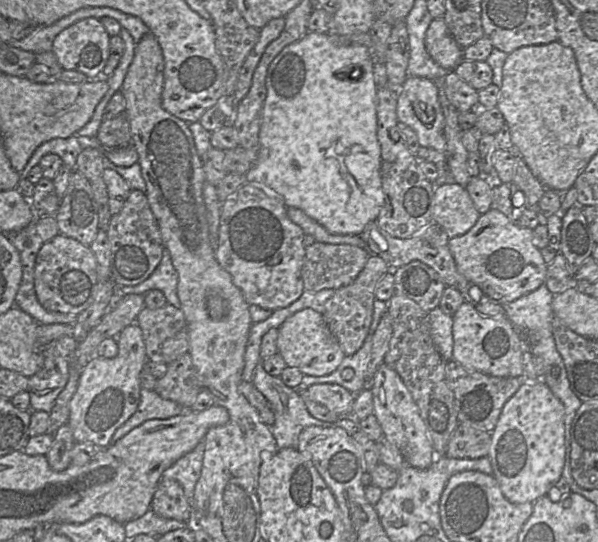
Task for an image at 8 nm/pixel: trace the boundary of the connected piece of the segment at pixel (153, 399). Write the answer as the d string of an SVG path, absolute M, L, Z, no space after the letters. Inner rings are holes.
M141 388L140 403L134 414L122 424L113 434L111 444L125 436L132 429L151 419L168 419L182 414L184 409L180 404L163 399L154 390Z

